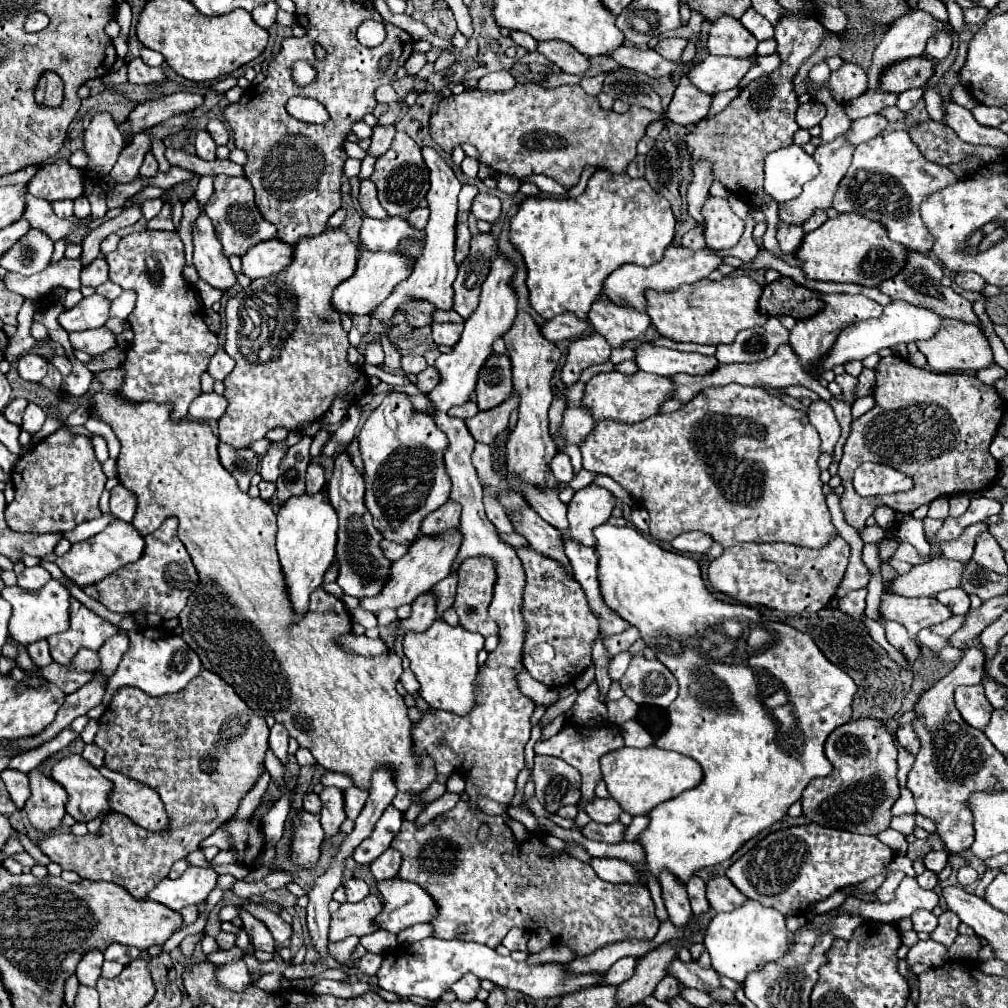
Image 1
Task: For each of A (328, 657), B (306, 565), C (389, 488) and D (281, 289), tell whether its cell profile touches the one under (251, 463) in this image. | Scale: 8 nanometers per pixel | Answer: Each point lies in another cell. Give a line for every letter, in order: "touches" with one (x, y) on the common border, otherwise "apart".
A: touches (228, 471)
B: apart
C: apart
D: touches (232, 445)

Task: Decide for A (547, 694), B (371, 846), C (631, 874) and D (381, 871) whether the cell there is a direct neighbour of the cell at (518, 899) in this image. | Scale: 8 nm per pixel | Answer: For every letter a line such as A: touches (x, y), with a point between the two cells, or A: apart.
A: apart
B: touches (398, 831)
C: touches (613, 882)
D: touches (401, 858)

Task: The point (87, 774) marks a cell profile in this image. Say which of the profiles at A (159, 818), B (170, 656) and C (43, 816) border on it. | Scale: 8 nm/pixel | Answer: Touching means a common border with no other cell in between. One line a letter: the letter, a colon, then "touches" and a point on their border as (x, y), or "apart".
A: touches (109, 790)
B: apart
C: touches (62, 788)

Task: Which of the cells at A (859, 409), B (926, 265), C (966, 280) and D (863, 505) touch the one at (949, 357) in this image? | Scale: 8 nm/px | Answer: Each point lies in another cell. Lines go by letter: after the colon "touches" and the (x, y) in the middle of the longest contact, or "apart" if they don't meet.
A: apart
B: touches (964, 320)
C: apart
D: touches (947, 372)

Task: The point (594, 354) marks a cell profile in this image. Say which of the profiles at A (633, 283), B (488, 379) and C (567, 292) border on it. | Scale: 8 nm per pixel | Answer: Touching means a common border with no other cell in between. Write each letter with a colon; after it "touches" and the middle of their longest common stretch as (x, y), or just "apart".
A: apart
B: apart
C: apart

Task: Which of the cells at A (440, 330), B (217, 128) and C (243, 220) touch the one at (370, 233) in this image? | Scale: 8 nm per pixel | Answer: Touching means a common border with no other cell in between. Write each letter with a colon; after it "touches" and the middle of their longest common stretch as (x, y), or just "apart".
A: apart
B: apart
C: apart

